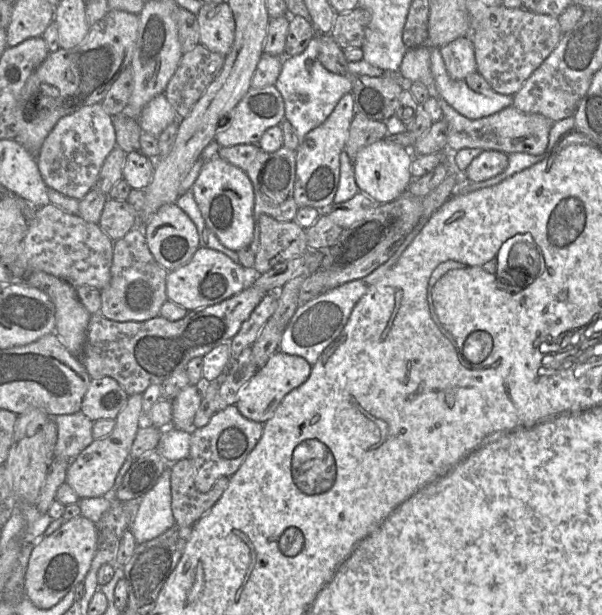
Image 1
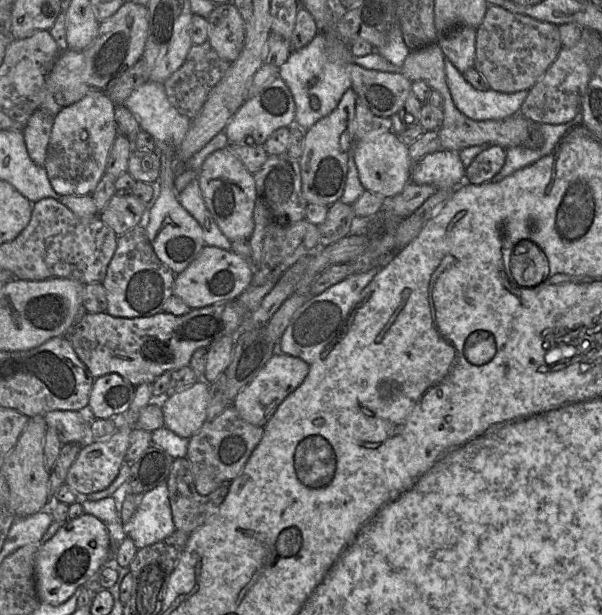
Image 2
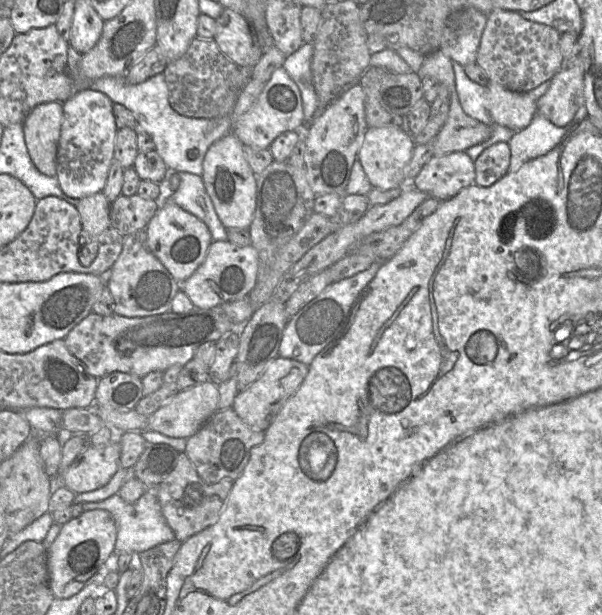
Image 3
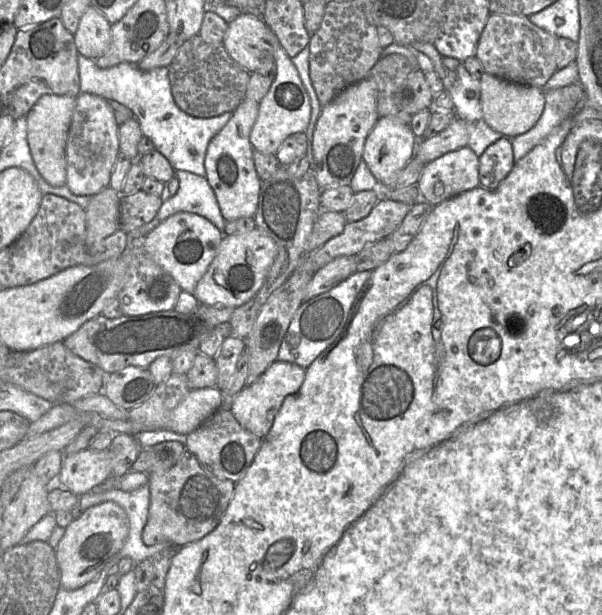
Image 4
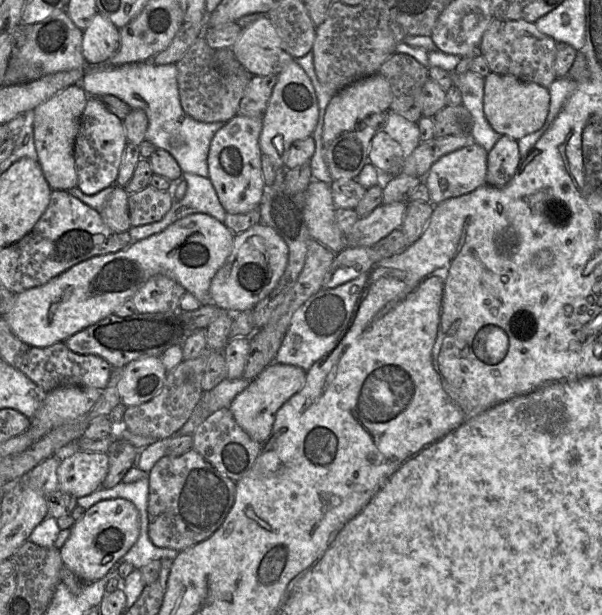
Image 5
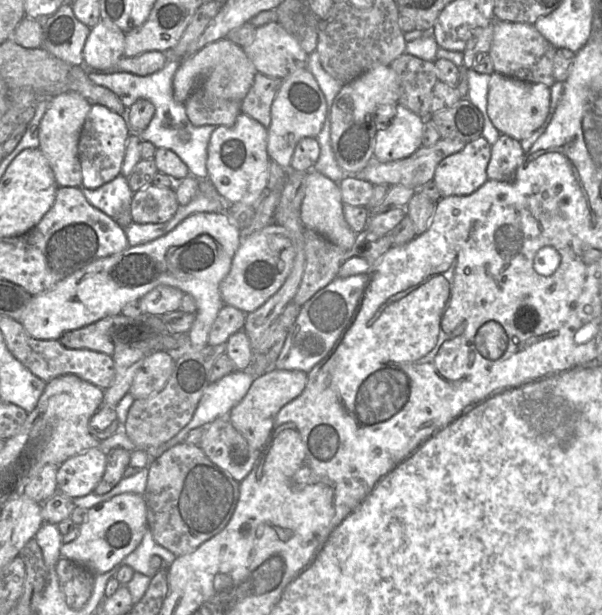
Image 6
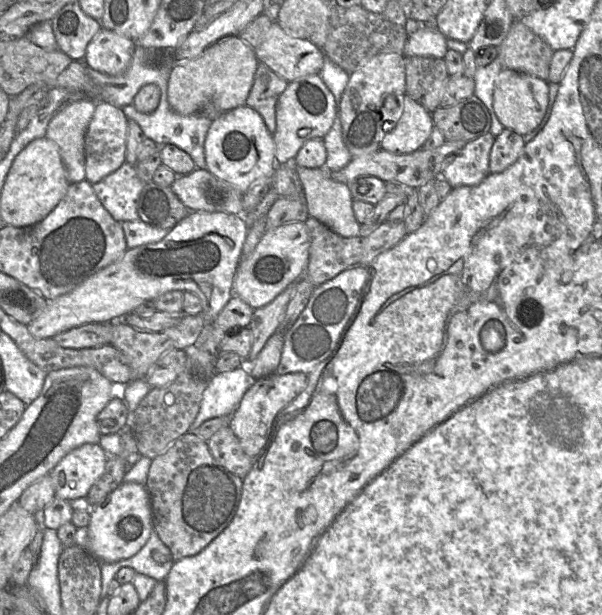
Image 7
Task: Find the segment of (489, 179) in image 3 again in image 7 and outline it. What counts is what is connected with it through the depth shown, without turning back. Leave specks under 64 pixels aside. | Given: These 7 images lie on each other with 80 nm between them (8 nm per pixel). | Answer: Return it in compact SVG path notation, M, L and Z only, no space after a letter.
M504 128L495 137L490 151L489 171L491 173L500 173L507 169L518 159L524 146L525 142L521 135Z

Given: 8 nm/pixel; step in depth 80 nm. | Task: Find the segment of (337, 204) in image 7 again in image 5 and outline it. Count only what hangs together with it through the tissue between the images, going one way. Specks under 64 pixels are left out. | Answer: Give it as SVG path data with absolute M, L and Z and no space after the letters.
M312 179L305 190L305 225L311 238L337 254L347 247L347 241L335 222L335 209L331 185Z

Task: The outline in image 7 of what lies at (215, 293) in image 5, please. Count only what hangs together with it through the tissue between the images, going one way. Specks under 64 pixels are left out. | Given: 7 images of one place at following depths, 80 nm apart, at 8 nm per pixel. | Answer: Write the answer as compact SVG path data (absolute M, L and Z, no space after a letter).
M293 222L265 231L251 255L241 260L236 269L232 284L233 296L254 310L269 304L291 283L304 276L309 247L309 231L304 222Z

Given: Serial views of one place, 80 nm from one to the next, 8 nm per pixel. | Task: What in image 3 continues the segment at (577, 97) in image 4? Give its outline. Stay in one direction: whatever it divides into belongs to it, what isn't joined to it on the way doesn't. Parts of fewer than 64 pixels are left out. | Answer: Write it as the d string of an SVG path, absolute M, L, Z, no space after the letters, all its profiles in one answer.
M536 114L527 127L515 131L507 142L511 154L508 172L516 171L525 162L550 152L563 141L570 127L558 127Z

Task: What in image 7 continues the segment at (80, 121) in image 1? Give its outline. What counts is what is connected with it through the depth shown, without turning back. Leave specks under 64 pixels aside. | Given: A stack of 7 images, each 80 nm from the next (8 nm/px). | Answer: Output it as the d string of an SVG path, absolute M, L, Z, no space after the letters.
M97 102L93 117L84 137L85 180L90 184L100 182L126 163L128 119L122 109L106 102Z

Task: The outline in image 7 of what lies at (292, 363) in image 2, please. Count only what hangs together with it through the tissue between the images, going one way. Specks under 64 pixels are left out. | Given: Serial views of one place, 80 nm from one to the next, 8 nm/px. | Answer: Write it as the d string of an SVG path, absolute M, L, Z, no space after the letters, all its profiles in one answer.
M274 373L255 380L248 388L229 418L229 427L239 440L241 448L247 456L253 460L258 458L269 438L274 419L306 388L307 384L308 375L306 374L277 375Z

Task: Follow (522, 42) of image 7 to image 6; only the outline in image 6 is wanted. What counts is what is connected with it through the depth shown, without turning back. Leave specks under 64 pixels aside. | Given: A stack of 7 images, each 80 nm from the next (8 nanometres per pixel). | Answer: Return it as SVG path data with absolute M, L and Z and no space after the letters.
M495 20L493 39L489 49L494 71L528 82L537 82L549 88L556 80L553 63L556 48L546 40L533 24Z

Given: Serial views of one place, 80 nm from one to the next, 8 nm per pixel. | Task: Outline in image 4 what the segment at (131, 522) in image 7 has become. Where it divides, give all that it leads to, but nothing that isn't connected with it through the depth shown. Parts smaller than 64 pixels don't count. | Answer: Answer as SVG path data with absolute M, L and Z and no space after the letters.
M113 501L102 502L84 510L79 518L73 519L65 527L65 533L55 548L56 560L60 570L60 587L67 590L75 590L94 580L113 556L121 550L128 533L128 516L117 503Z

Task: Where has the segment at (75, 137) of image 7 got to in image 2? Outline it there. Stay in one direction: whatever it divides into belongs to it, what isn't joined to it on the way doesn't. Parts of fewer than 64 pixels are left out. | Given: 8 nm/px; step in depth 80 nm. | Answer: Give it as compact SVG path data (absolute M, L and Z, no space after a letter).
M37 109L23 129L24 143L31 160L43 167L55 117L48 111Z

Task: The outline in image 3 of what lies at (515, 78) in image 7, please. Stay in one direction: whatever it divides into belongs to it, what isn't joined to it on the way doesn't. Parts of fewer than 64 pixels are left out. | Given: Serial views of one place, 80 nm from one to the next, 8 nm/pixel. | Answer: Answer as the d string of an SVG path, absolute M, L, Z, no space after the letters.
M489 81L488 112L494 123L519 131L527 127L537 114L537 104L526 92L509 90Z

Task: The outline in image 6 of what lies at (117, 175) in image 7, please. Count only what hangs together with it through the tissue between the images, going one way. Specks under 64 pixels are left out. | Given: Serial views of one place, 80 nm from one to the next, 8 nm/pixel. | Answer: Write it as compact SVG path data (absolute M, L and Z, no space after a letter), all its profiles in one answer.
M121 173L113 180L96 189L80 187L86 200L94 207L116 221L119 215L130 209L134 192L130 189L128 178Z

